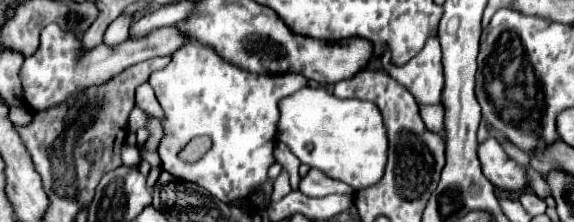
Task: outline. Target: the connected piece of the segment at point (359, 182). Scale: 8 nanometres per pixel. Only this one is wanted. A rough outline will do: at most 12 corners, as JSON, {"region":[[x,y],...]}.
{"region":[[306,86],[280,102],[278,140],[362,190],[388,134],[376,104]]}

